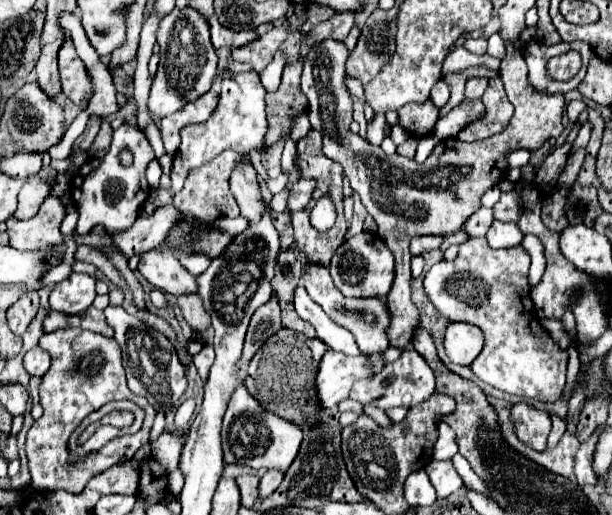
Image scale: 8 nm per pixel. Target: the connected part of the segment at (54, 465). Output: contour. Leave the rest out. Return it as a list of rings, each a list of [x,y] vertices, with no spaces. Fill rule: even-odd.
[[[62,328],[48,334],[42,334],[40,348],[52,356],[52,366],[44,374],[40,384],[40,404],[44,408],[42,418],[38,418],[26,436],[26,454],[28,466],[32,472],[32,488],[36,492],[54,492],[65,490],[78,494],[90,482],[92,476],[100,474],[102,470],[110,468],[118,462],[128,462],[136,454],[136,450],[148,442],[148,432],[152,428],[156,410],[146,402],[130,392],[126,386],[122,356],[116,340],[106,338],[96,332],[86,332],[82,328]],[[112,400],[132,400],[144,412],[144,424],[134,436],[122,436],[113,439],[97,452],[86,454],[80,460],[70,460],[68,438],[80,426],[80,422],[92,414],[94,410],[102,408]]]

